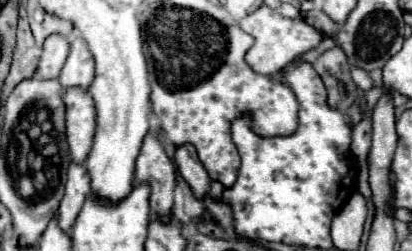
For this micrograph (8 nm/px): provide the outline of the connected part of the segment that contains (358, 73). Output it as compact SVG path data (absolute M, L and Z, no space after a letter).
M353 69L353 71L351 71L351 77L353 77L355 85L357 85L357 87L359 87L363 93L369 93L369 91L371 91L373 81L371 81L369 73L363 73L361 69Z

